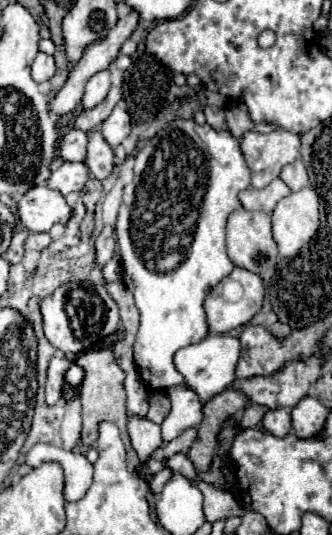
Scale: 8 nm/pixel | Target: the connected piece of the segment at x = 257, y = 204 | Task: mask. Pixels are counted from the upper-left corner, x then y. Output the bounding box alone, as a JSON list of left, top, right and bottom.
[238,180,290,212]

